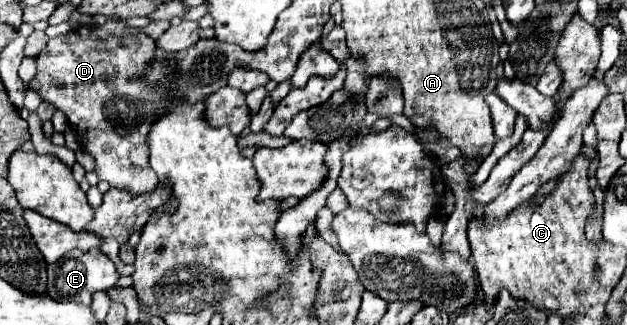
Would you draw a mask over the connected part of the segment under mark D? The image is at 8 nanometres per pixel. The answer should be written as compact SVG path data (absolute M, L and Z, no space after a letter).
M108 17L102 27L78 27L66 35L54 37L36 57L38 71L36 77L28 83L30 89L36 89L40 97L52 103L56 109L64 111L70 125L78 131L82 143L96 159L94 173L98 179L108 181L114 189L126 189L132 195L142 195L154 191L158 177L150 171L148 151L146 151L146 131L150 129L152 115L158 111L158 95L142 87L142 67L154 59L154 41L144 33L144 29L130 27L118 17Z

